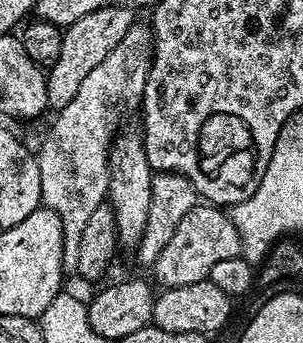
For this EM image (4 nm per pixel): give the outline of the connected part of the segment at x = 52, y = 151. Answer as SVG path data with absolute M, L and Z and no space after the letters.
M133 23L130 31L122 35L118 47L82 79L74 99L55 114L56 122L48 138L38 148L43 208L57 217L64 236L65 266L78 263L78 243L82 231L94 207L105 204L108 196L108 151L117 136L116 113L112 109L124 109L141 100L152 66L151 24Z

